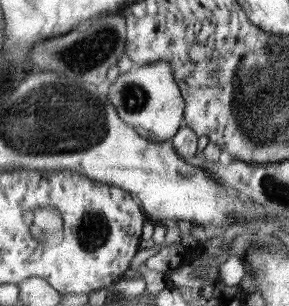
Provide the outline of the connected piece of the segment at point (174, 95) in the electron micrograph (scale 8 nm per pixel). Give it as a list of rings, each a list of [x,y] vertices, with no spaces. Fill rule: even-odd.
[[[166,61],[138,66],[136,64],[116,78],[109,86],[108,96],[115,109],[124,121],[132,127],[140,126],[150,130],[163,141],[171,138],[179,131],[182,124],[182,112],[185,111],[186,100],[182,98],[182,90],[175,80],[173,66]]]

